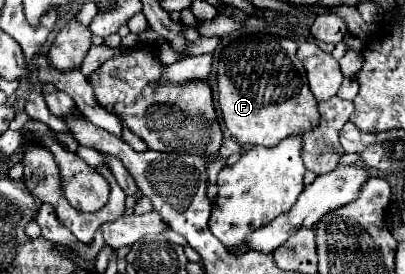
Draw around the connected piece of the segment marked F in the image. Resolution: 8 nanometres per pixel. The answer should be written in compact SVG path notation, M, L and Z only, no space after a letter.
M267 31L241 33L221 47L215 63L219 109L229 133L245 145L275 147L281 139L305 133L319 119L307 75L297 59L297 43Z

